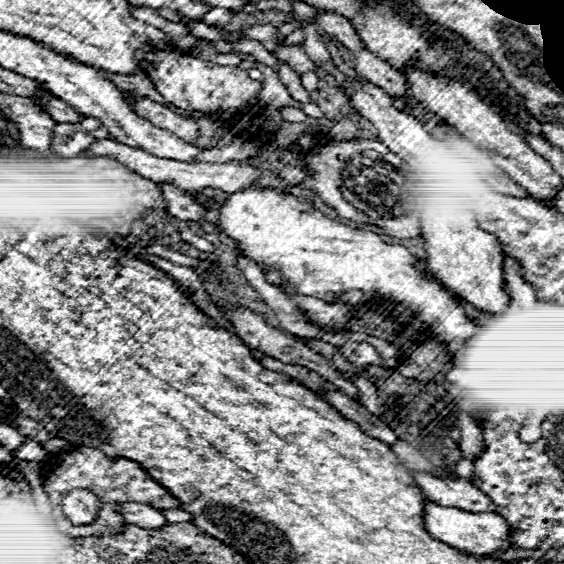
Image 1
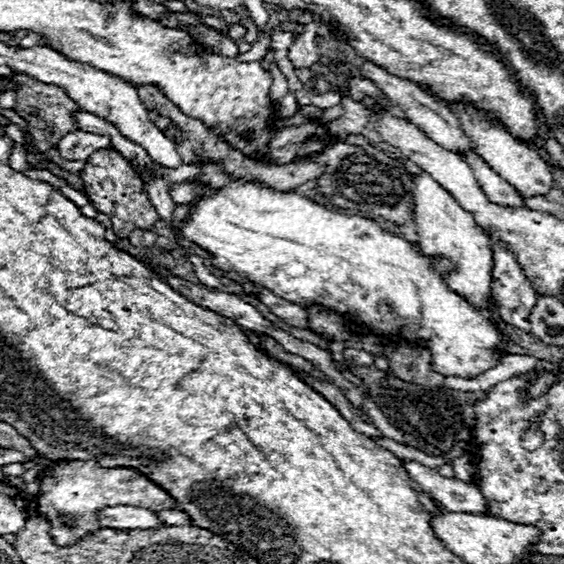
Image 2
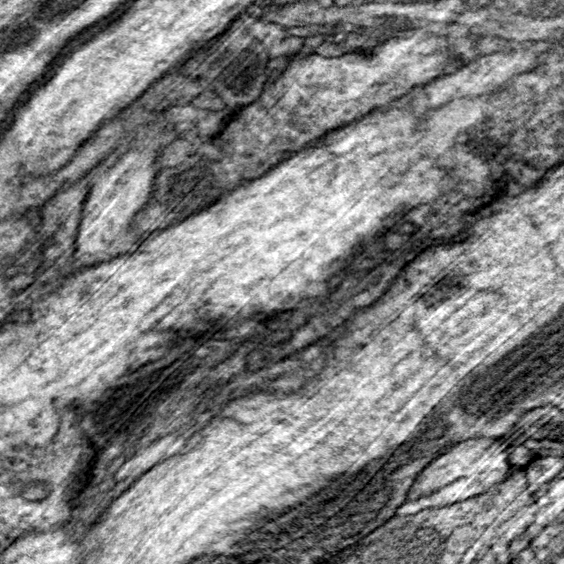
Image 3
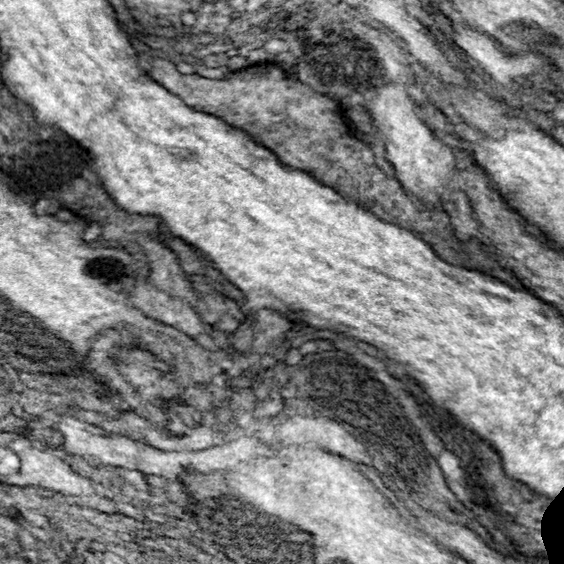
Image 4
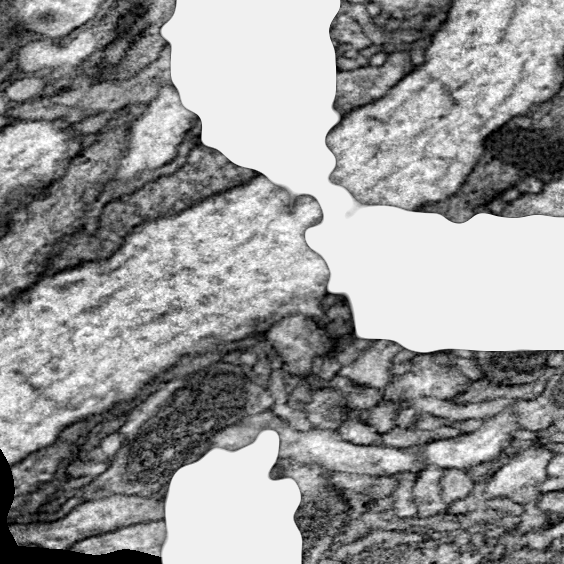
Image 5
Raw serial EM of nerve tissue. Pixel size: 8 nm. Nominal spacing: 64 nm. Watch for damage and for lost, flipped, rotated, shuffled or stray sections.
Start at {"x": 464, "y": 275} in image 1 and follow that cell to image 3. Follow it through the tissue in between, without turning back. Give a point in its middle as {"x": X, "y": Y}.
{"x": 106, "y": 230}

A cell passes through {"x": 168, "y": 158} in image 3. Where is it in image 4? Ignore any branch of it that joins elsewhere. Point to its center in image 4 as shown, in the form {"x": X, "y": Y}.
{"x": 306, "y": 132}

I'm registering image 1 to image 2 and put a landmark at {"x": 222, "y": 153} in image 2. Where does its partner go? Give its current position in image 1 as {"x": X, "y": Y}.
{"x": 233, "y": 144}

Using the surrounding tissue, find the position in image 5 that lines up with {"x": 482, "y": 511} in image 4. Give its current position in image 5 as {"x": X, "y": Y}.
{"x": 71, "y": 483}

